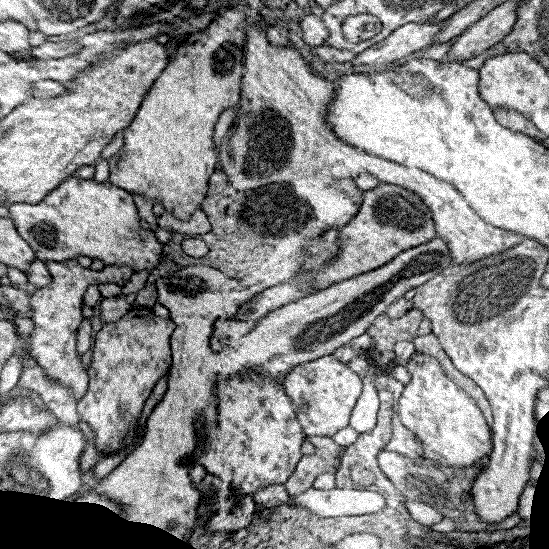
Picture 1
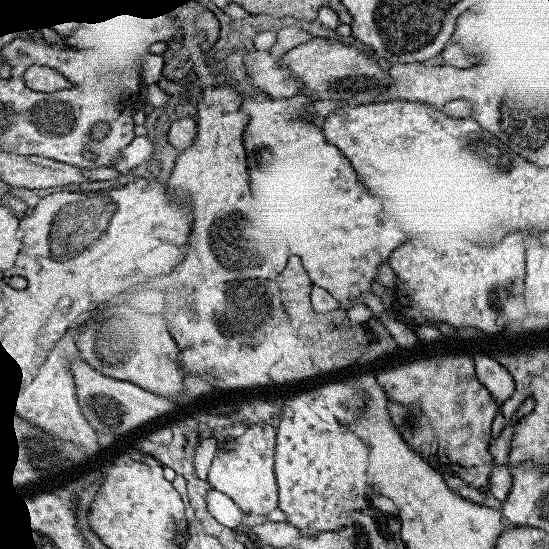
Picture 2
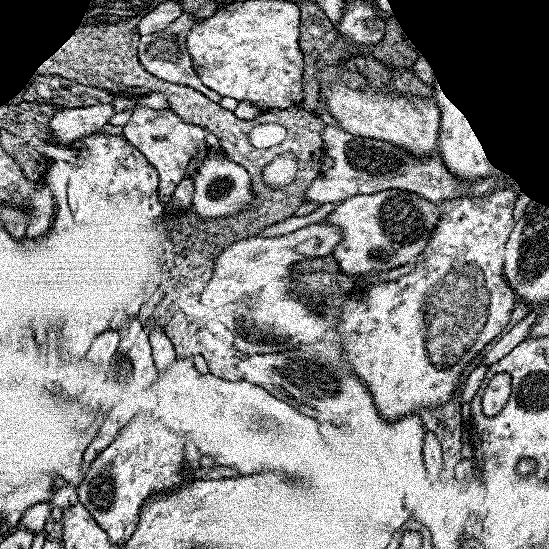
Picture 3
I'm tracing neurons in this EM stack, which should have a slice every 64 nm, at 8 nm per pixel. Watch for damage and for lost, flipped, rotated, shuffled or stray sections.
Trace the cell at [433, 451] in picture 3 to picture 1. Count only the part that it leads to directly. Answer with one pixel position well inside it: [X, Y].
[277, 33]

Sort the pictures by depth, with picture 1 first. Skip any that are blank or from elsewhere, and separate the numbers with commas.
1, 2, 3

